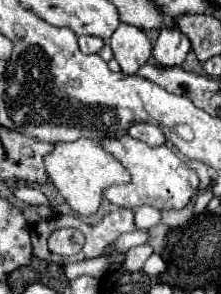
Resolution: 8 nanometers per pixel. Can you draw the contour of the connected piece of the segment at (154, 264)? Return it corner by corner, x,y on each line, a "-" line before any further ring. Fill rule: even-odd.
150,255
148,259
146,259
146,263
144,263
144,273
148,273
150,277
156,277
156,275
160,275
164,269
166,269
166,263
162,261
162,257
160,255

